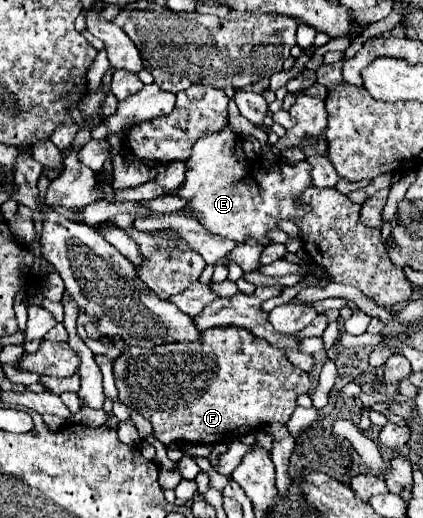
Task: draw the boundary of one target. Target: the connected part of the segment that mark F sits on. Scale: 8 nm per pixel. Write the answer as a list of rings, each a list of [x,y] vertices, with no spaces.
[[[237,326],[207,328],[197,342],[161,344],[155,348],[127,348],[113,364],[119,400],[143,414],[163,444],[185,440],[191,444],[229,444],[243,434],[251,434],[271,422],[287,422],[297,408],[297,396],[309,392],[307,372],[295,368],[267,340],[255,338],[249,330]]]

